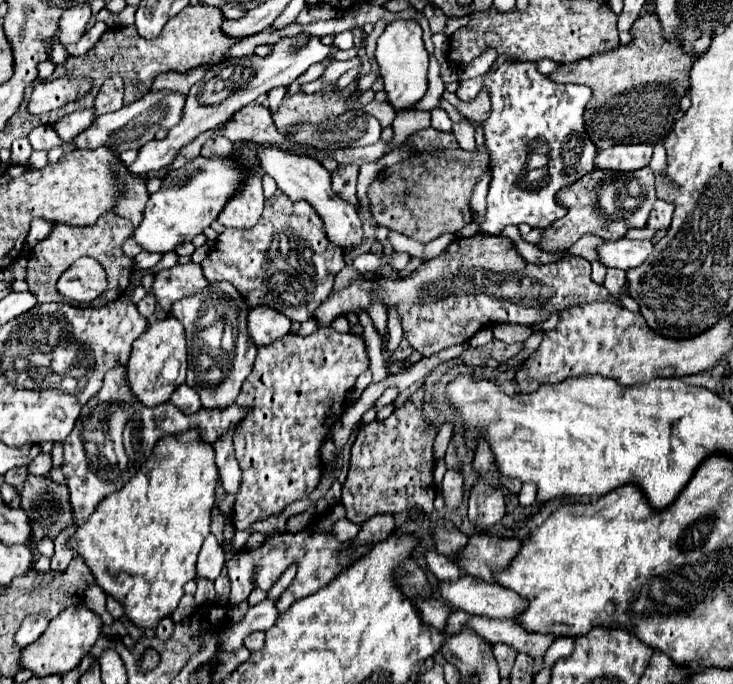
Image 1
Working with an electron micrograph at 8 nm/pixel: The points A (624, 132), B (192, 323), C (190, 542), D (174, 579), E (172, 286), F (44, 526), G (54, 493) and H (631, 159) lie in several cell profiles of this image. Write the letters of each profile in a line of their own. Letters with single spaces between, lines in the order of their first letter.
A
B
C D
E
F G
H

